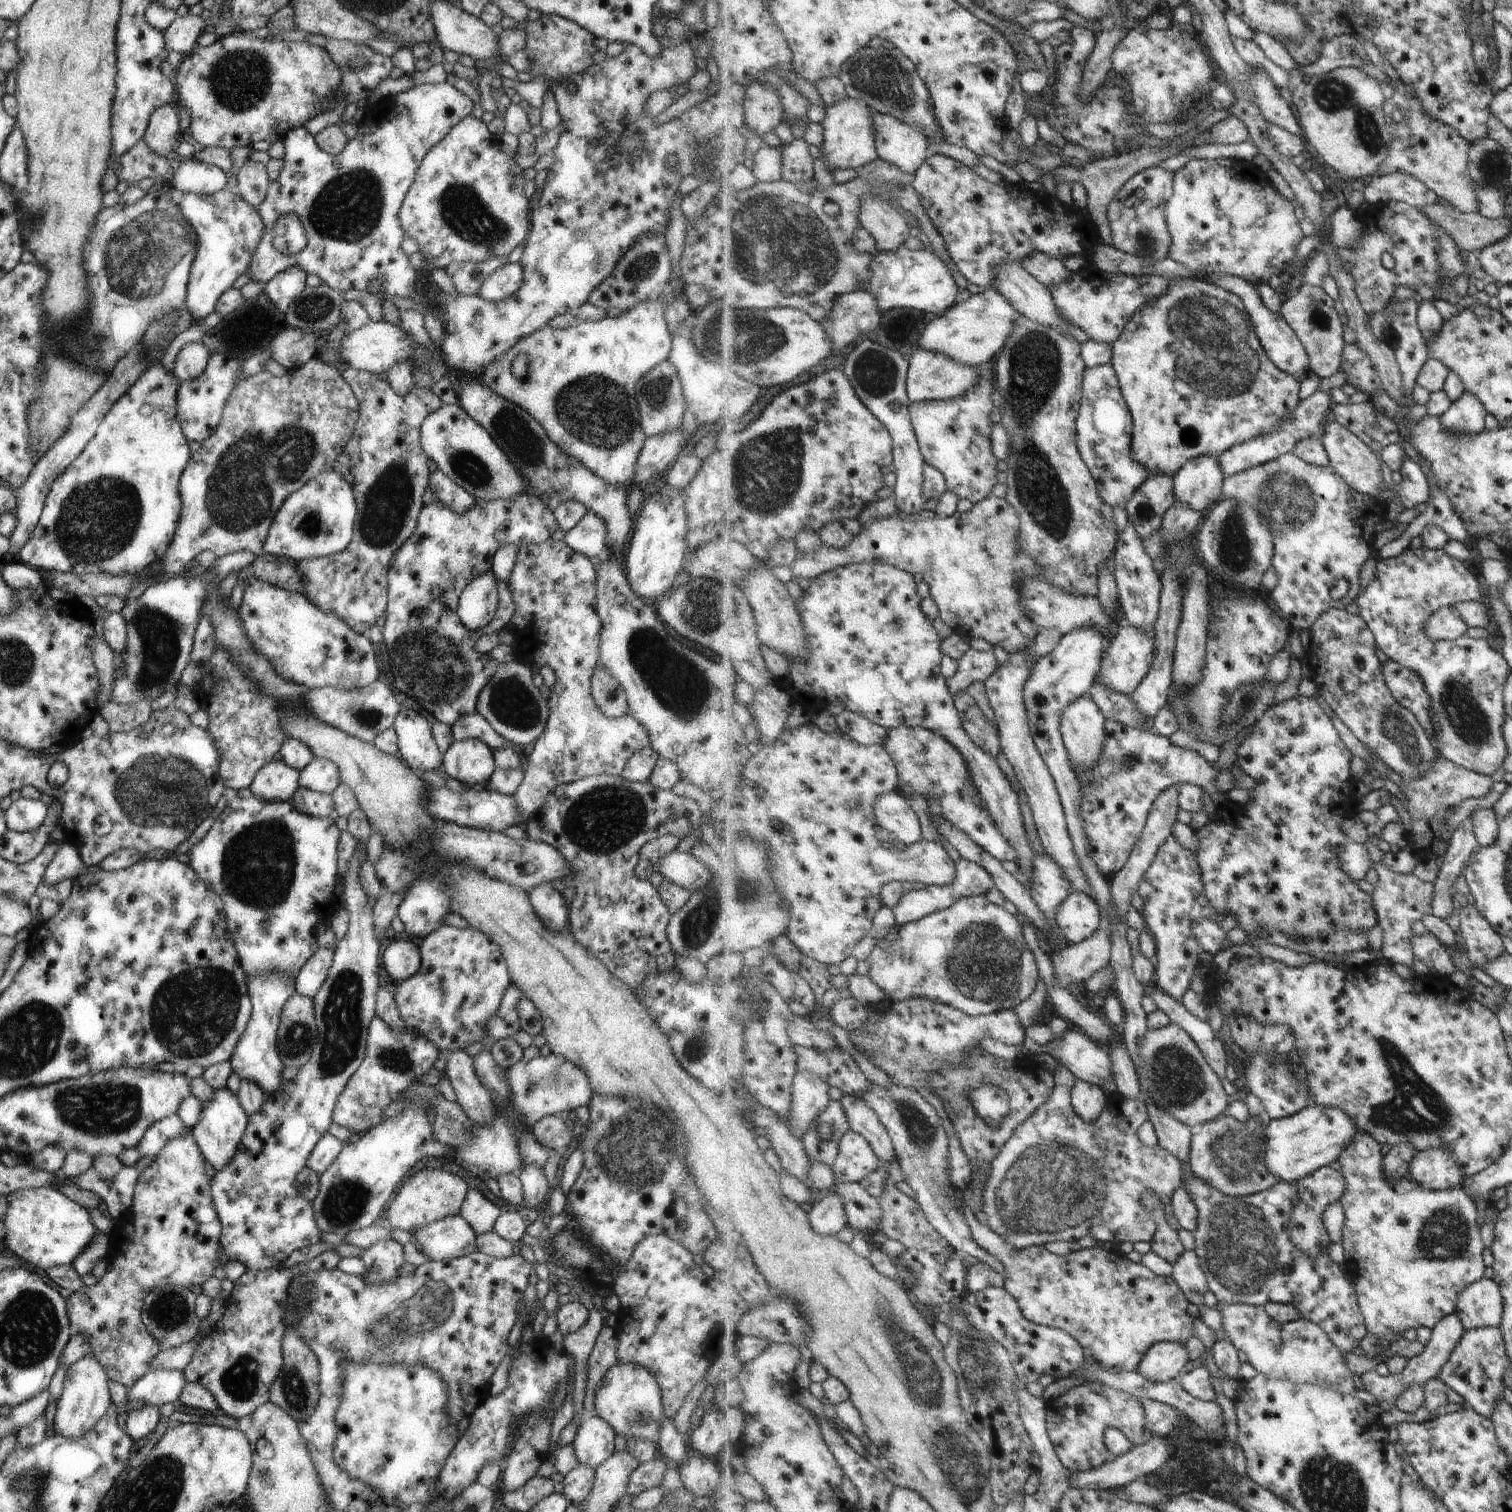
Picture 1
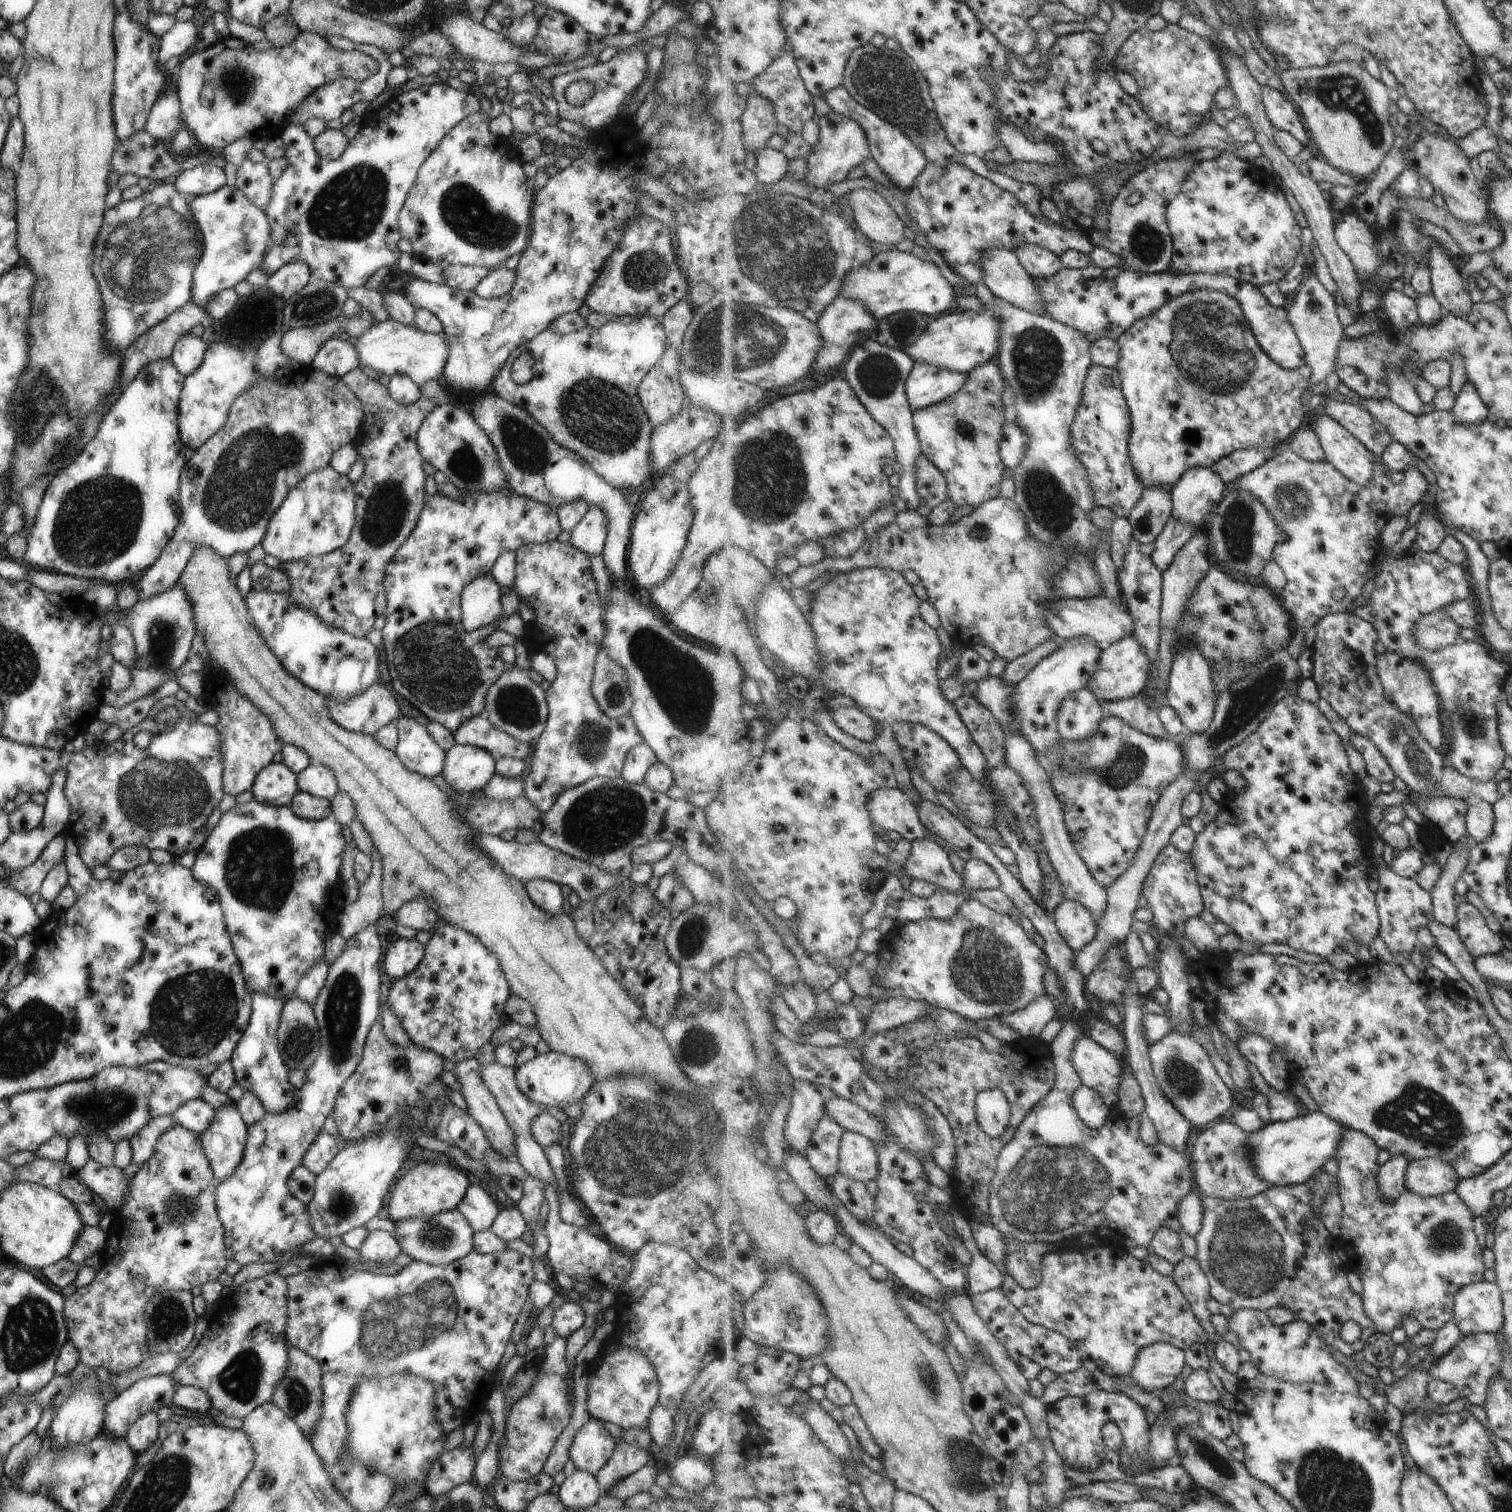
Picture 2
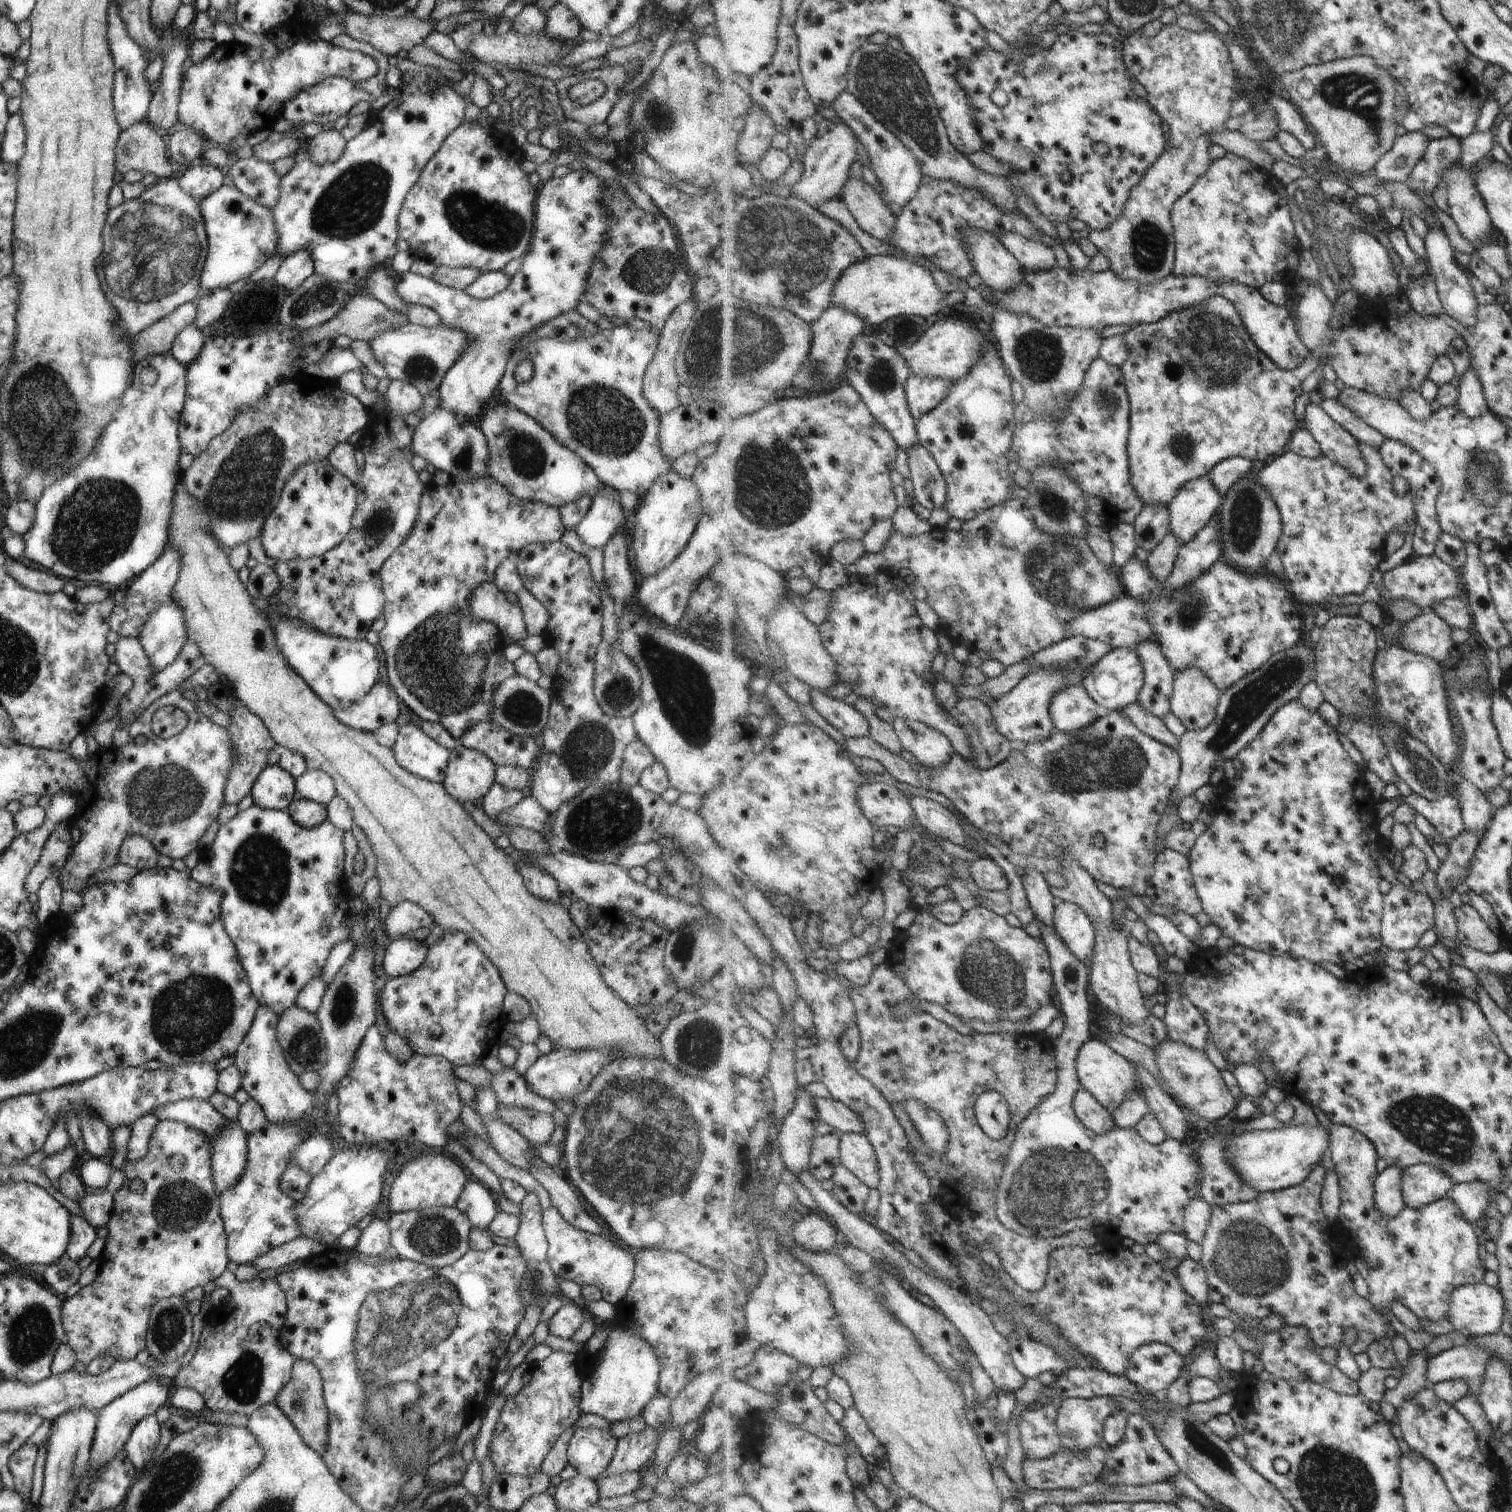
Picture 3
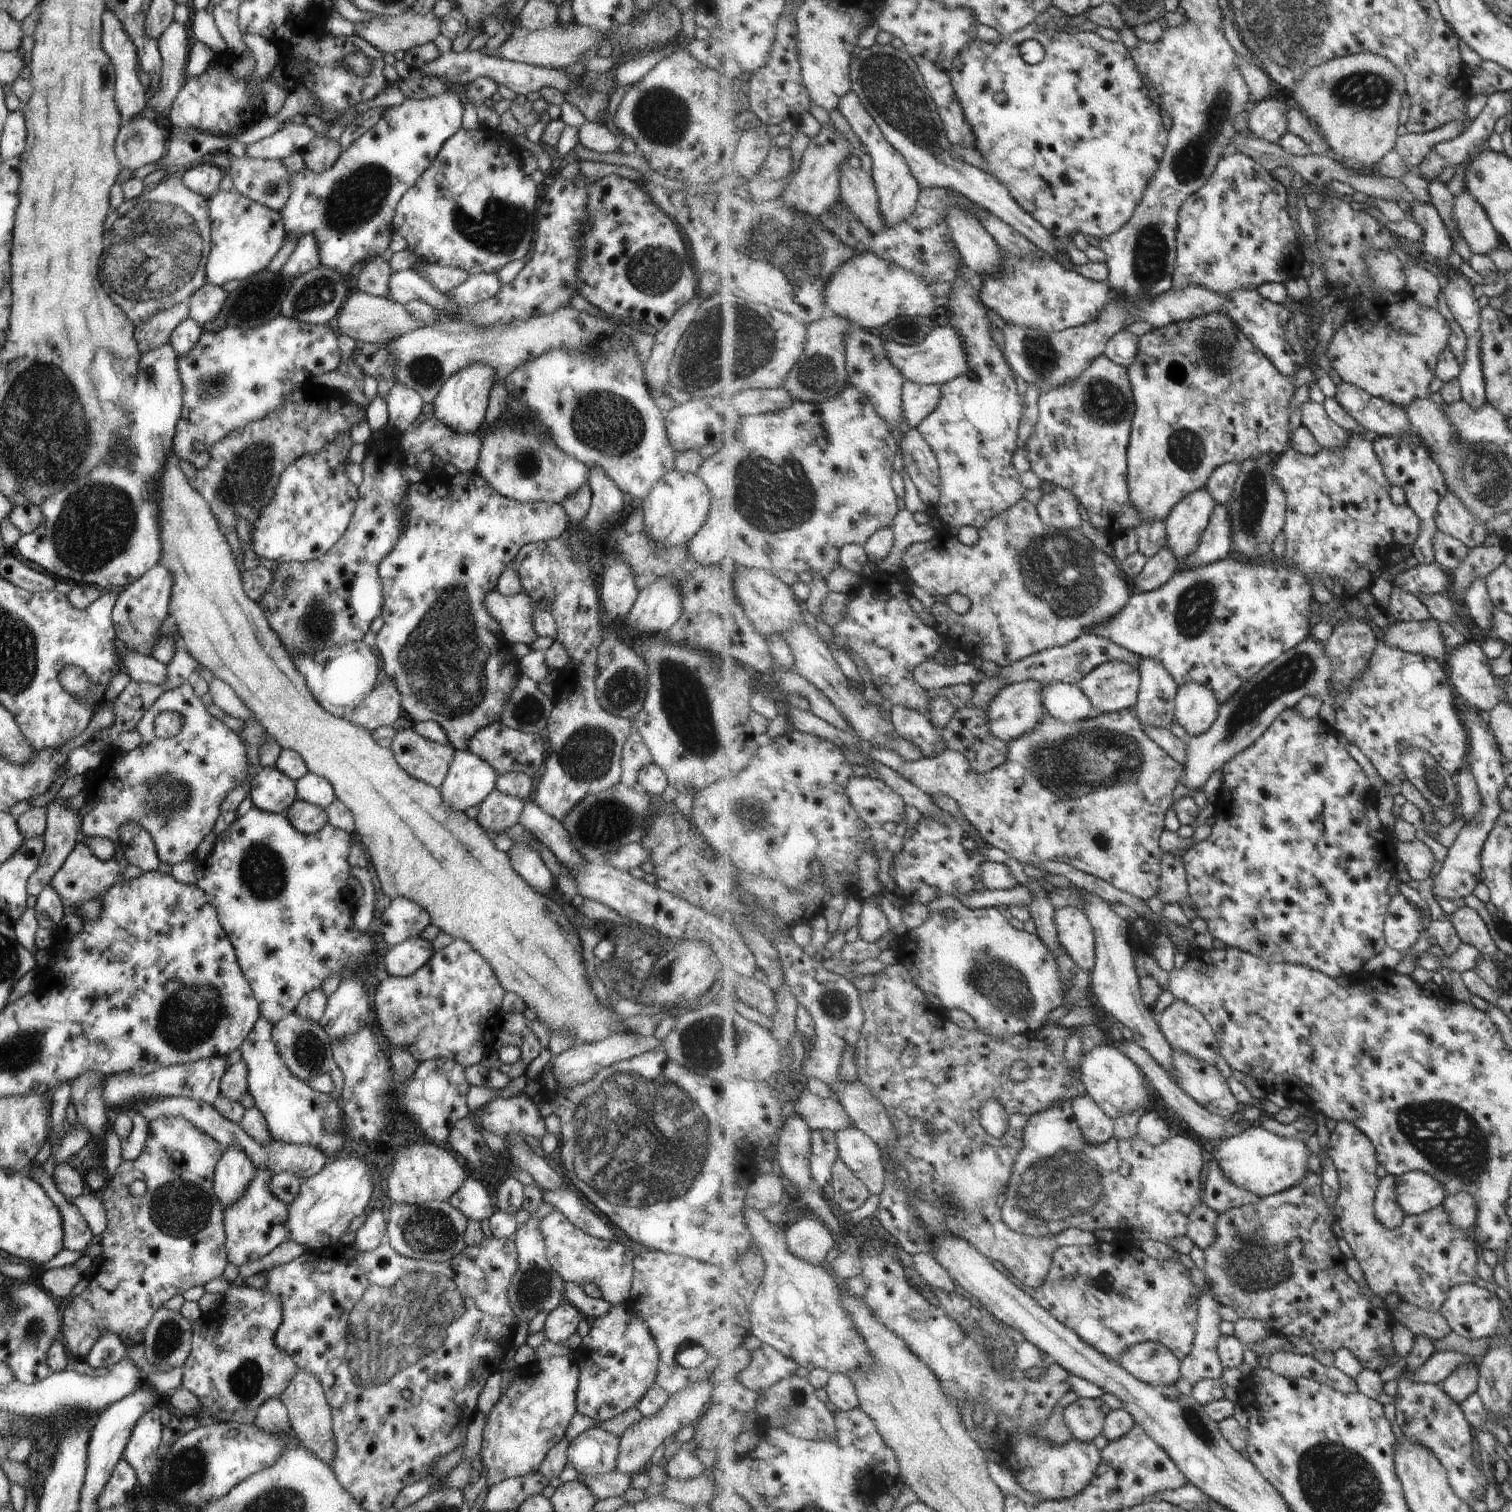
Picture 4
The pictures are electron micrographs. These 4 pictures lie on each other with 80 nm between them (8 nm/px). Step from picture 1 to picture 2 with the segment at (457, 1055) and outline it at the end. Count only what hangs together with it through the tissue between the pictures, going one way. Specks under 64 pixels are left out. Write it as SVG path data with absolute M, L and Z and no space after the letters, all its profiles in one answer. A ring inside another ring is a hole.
M473 1059L461 1060L461 1062L455 1062L453 1070L451 1073L455 1076L457 1082L460 1084L461 1096L465 1101L466 1114L469 1114L477 1125L483 1130L485 1134L485 1139L489 1142L491 1149L497 1152L501 1157L508 1159L509 1161L515 1160L515 1148L513 1148L513 1132L511 1128L507 1126L505 1118L501 1113L501 1110L497 1108L491 1092L485 1088L485 1084L481 1082L479 1078L479 1072L477 1072L479 1065Z

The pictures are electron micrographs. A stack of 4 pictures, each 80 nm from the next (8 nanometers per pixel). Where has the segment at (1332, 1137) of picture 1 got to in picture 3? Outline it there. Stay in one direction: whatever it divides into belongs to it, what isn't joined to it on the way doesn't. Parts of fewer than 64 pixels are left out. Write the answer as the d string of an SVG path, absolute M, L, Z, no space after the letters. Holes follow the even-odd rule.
M1319 1123L1315 1127L1291 1124L1278 1130L1236 1131L1226 1146L1226 1156L1248 1185L1260 1193L1270 1193L1303 1184L1329 1145L1330 1131Z

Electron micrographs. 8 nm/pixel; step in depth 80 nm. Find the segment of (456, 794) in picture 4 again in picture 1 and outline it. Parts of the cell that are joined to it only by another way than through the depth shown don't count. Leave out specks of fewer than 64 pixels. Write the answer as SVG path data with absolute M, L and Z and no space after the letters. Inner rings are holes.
M477 738L454 741L442 754L443 773L461 784L481 784L493 773L492 751Z

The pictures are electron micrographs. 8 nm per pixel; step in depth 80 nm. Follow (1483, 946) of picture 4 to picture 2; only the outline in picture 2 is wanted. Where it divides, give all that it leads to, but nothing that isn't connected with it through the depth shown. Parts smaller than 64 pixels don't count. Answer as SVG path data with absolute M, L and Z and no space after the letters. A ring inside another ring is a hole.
M1461 903L1457 917L1456 930L1473 958L1499 954L1506 949L1503 935L1495 934L1487 926L1487 919L1473 904Z

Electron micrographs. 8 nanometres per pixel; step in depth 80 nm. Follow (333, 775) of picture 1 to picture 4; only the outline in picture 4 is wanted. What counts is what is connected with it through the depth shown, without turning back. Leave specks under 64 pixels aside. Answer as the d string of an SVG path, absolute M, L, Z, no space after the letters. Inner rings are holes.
M305 773L301 778L294 781L296 798L312 805L325 808L336 798L331 784L325 778L313 773Z

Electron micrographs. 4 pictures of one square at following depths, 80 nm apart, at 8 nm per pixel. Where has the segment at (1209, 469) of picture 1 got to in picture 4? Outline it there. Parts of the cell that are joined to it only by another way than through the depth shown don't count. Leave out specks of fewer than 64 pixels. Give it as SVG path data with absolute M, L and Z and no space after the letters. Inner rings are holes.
M1205 488L1181 499L1171 511L1166 520L1168 548L1178 558L1178 564L1199 548L1217 505Z

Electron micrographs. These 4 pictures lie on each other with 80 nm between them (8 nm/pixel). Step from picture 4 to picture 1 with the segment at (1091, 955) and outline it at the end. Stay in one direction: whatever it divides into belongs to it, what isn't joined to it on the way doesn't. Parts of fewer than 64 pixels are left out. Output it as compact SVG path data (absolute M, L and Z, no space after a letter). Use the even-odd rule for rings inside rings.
M1073 892L1059 908L1057 924L1068 944L1081 944L1100 928L1100 905L1085 892Z

